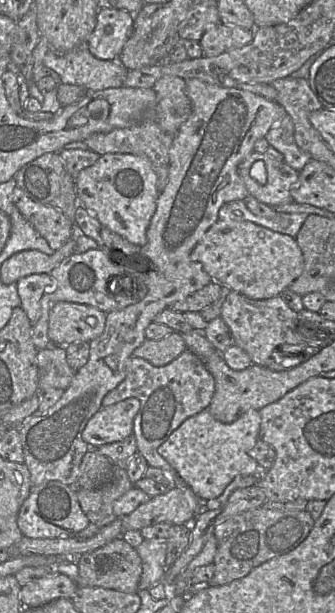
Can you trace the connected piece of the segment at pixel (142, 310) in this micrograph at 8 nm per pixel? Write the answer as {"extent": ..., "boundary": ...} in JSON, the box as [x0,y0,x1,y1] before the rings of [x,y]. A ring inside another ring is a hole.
{"extent":[19,79,286,487],"boundary":[[[186,79],[185,83],[192,112],[181,125],[171,145],[168,184],[158,195],[156,211],[147,229],[147,243],[140,251],[140,256],[146,258],[151,265],[149,271],[141,271],[145,276],[138,278],[140,291],[142,292],[145,286],[146,294],[135,305],[106,314],[103,333],[90,342],[87,363],[76,371],[62,397],[46,413],[36,413],[19,426],[24,464],[29,470],[32,487],[48,481],[60,481],[68,486],[76,486],[81,460],[90,450],[89,445],[82,439],[83,429],[89,419],[102,408],[105,395],[125,378],[127,362],[133,356],[133,351],[146,340],[146,328],[154,322],[154,318],[173,303],[184,300],[213,282],[202,265],[191,260],[191,253],[208,229],[216,223],[219,210],[224,204],[236,200],[245,201],[249,196],[238,172],[239,165],[253,152],[255,142],[265,138],[268,131],[286,114],[278,102],[247,90],[220,87],[199,79]]]}

